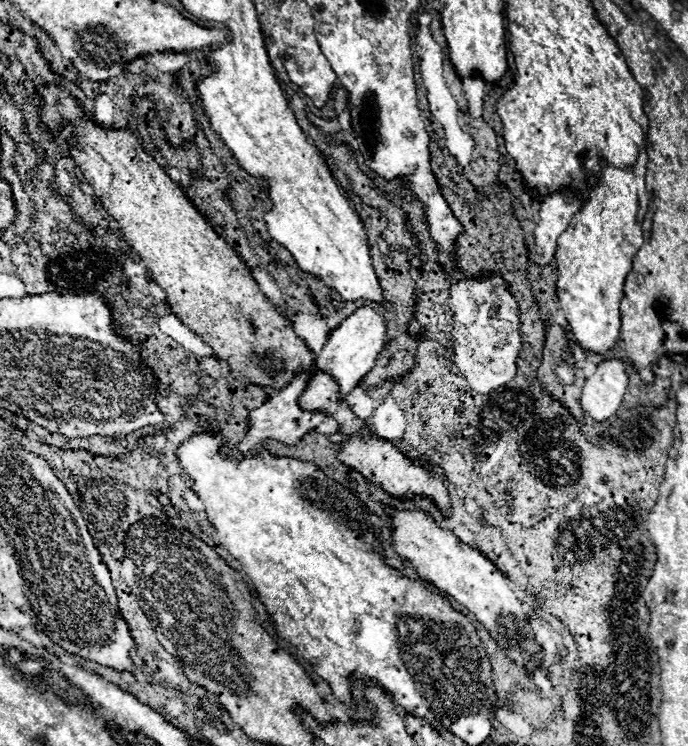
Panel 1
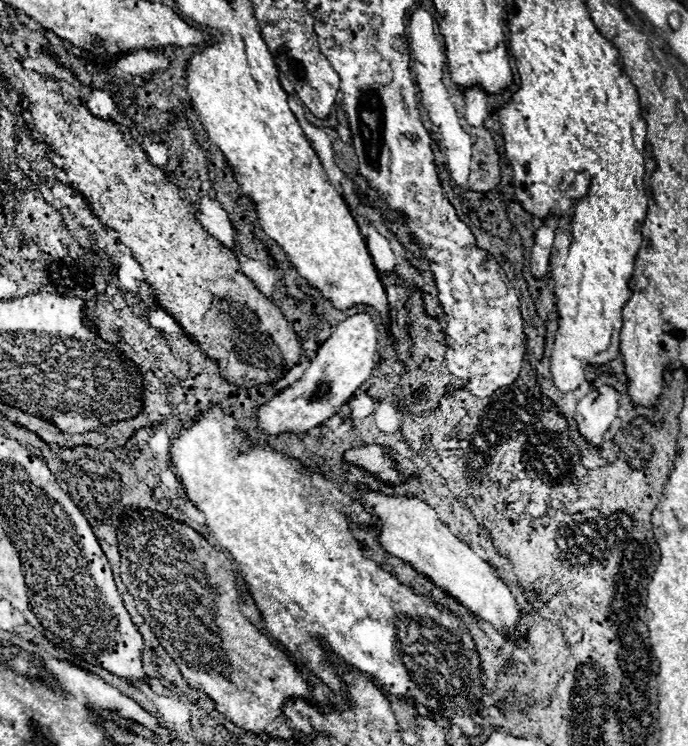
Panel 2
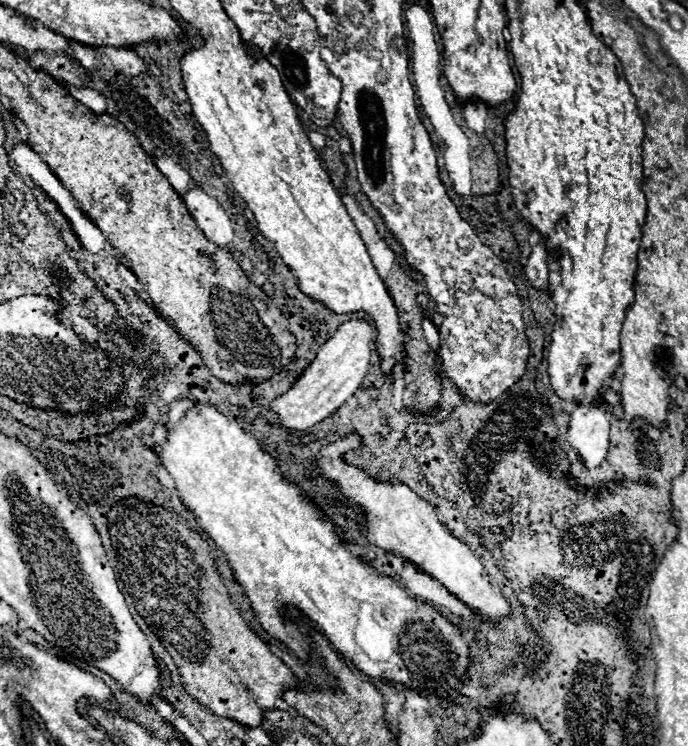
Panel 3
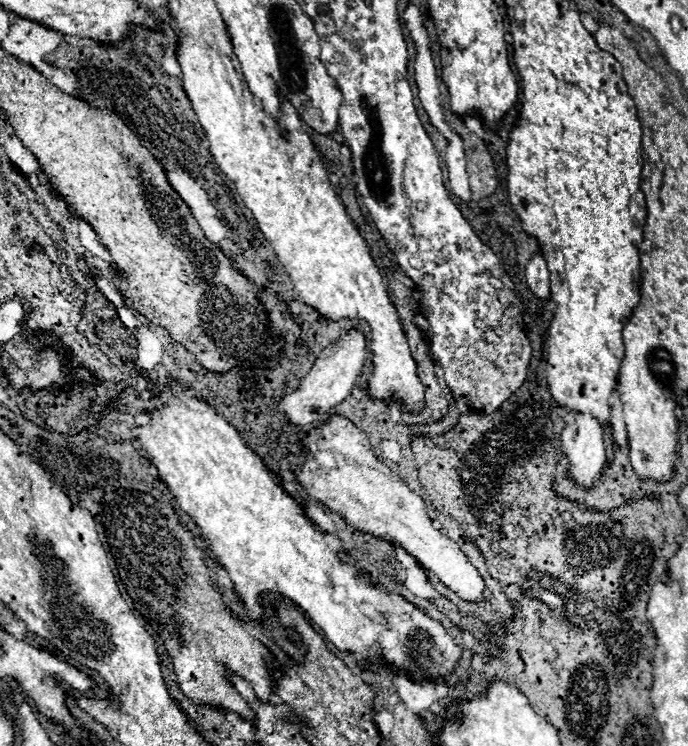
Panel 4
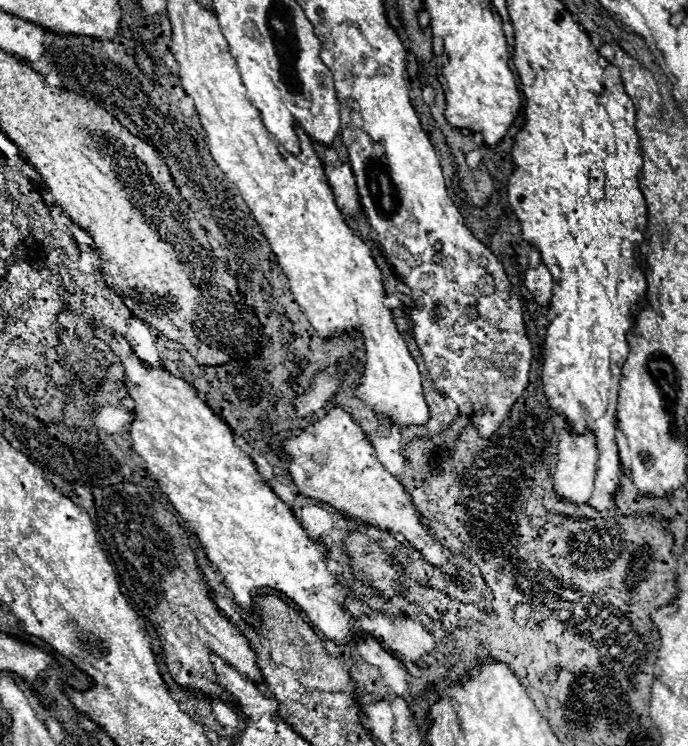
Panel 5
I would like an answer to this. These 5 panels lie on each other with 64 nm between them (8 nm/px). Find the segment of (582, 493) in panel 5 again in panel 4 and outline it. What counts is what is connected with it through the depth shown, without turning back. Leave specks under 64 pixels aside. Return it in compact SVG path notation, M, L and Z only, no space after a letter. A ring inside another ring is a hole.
M590 414L570 416L562 432L562 454L568 460L566 480L580 488L592 488L606 460L600 422Z

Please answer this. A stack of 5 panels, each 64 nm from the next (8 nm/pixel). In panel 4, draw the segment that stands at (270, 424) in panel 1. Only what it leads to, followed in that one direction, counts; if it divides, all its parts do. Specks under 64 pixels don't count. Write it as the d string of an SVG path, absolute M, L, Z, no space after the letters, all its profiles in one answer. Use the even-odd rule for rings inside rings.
M350 330L332 348L326 348L318 356L316 364L312 366L308 376L302 380L300 388L296 392L292 392L292 394L282 398L280 410L296 426L306 426L306 424L312 424L312 422L320 420L320 416L324 416L332 406L336 406L338 402L342 402L350 394L356 378L360 376L360 372L364 368L364 360L366 360L366 338L364 338L364 332Z

